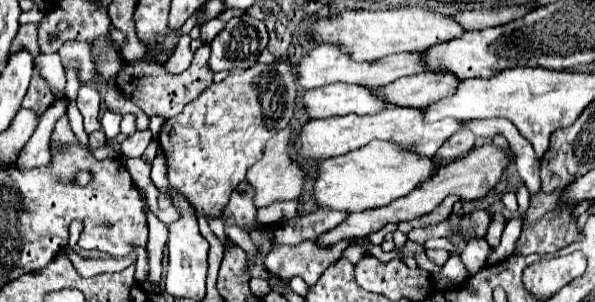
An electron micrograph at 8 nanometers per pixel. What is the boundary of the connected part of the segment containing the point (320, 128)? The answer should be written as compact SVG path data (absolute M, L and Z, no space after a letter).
M393 106L387 108L379 114L373 116L359 116L359 114L349 114L349 116L337 116L337 118L325 118L325 120L309 120L295 144L295 152L299 160L323 160L331 156L339 156L351 150L357 150L371 140L391 140L401 146L411 146L417 144L415 150L423 156L435 156L437 148L451 138L455 132L465 128L465 120L455 120L455 118L445 118L439 122L425 122L423 110L413 110L413 108L403 108L403 106Z

